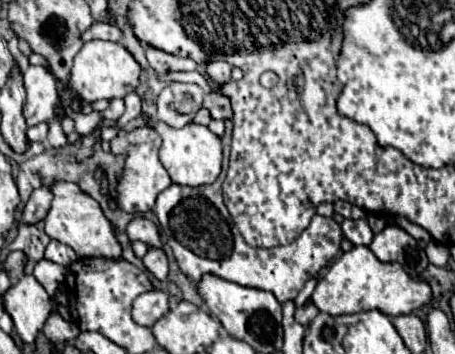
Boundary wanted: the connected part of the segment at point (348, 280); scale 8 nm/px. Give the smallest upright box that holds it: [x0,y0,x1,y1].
[312,246,432,316]

